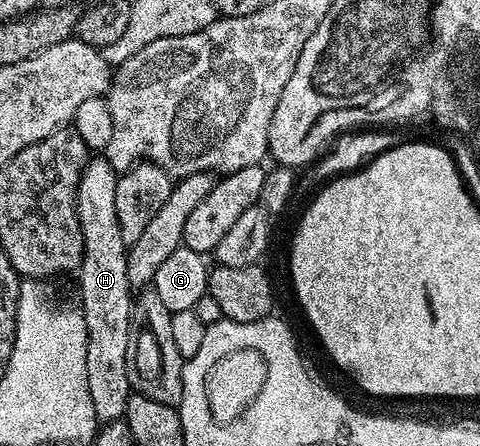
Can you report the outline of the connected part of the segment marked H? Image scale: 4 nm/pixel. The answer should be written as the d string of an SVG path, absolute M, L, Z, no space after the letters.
M91 156L78 184L78 218L84 239L82 265L76 271L78 293L82 296L80 308L86 324L86 366L88 367L88 395L92 395L92 407L96 407L99 422L116 421L126 416L128 399L132 392L128 379L128 347L132 336L132 290L128 283L126 254L128 242L120 235L120 219L116 219L116 183L119 174L106 162L105 156Z

